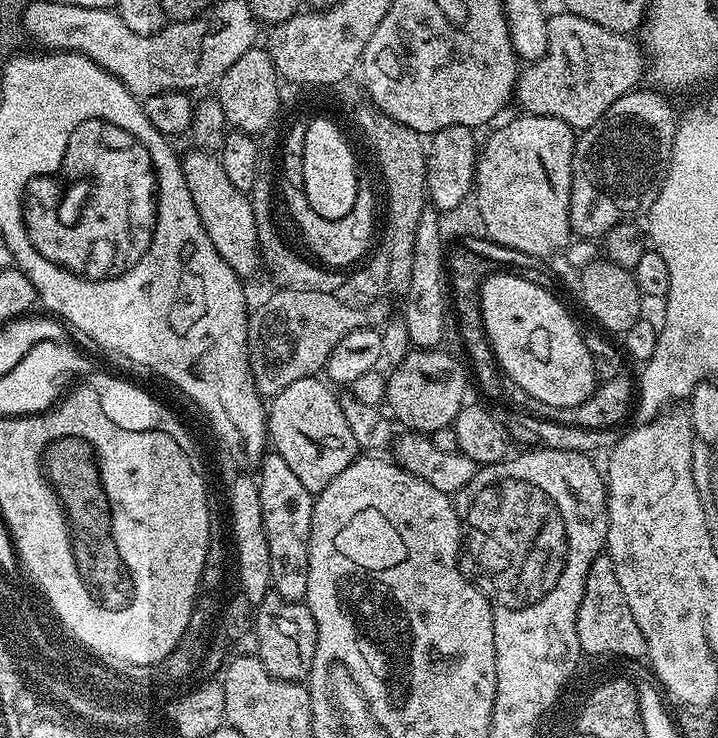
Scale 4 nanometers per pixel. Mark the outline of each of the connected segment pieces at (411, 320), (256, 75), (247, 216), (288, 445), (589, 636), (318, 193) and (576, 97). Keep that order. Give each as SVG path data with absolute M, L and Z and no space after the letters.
M425 210L418 222L413 246L413 273L402 311L411 343L417 349L436 348L444 336L444 319L450 316L449 281L446 279L446 247L440 237L441 217L435 211Z
M254 46L226 70L218 81L218 99L222 114L226 114L229 129L249 134L264 134L272 119L282 112L282 80L276 75L276 67L270 54L263 47Z
M208 150L195 151L182 156L184 181L190 190L190 198L194 198L194 210L198 210L198 218L202 218L202 226L210 242L214 242L214 250L222 254L230 270L237 272L241 278L249 278L262 264L260 230L249 197L239 192L230 178L226 178L219 155Z
M307 376L298 382L290 382L286 390L271 397L266 408L271 447L286 458L286 463L302 481L302 486L313 494L330 486L330 482L334 482L334 478L338 478L338 474L342 474L342 470L346 470L346 466L350 466L358 455L356 435L354 430L350 430L350 422L346 422L340 396L332 393L333 389L321 380L316 376Z
M601 554L586 574L586 586L582 594L576 625L578 626L578 642L582 651L599 653L603 658L625 656L628 660L636 660L639 656L641 659L647 653L646 638L642 638L642 630L638 630L638 622L634 622L630 614L628 604L618 586L612 560L607 554Z
M326 122L319 126L306 128L308 141L304 144L304 180L302 187L310 206L322 218L342 218L350 214L350 210L356 201L356 156L357 153L350 146L338 142L336 128L332 128Z
M567 10L552 12L548 17L548 45L546 54L540 60L533 60L528 68L516 77L515 103L521 104L525 113L533 116L549 116L566 122L574 130L594 126L622 98L633 91L636 84L646 76L646 52L639 43L632 41L631 35L611 32L578 14Z

